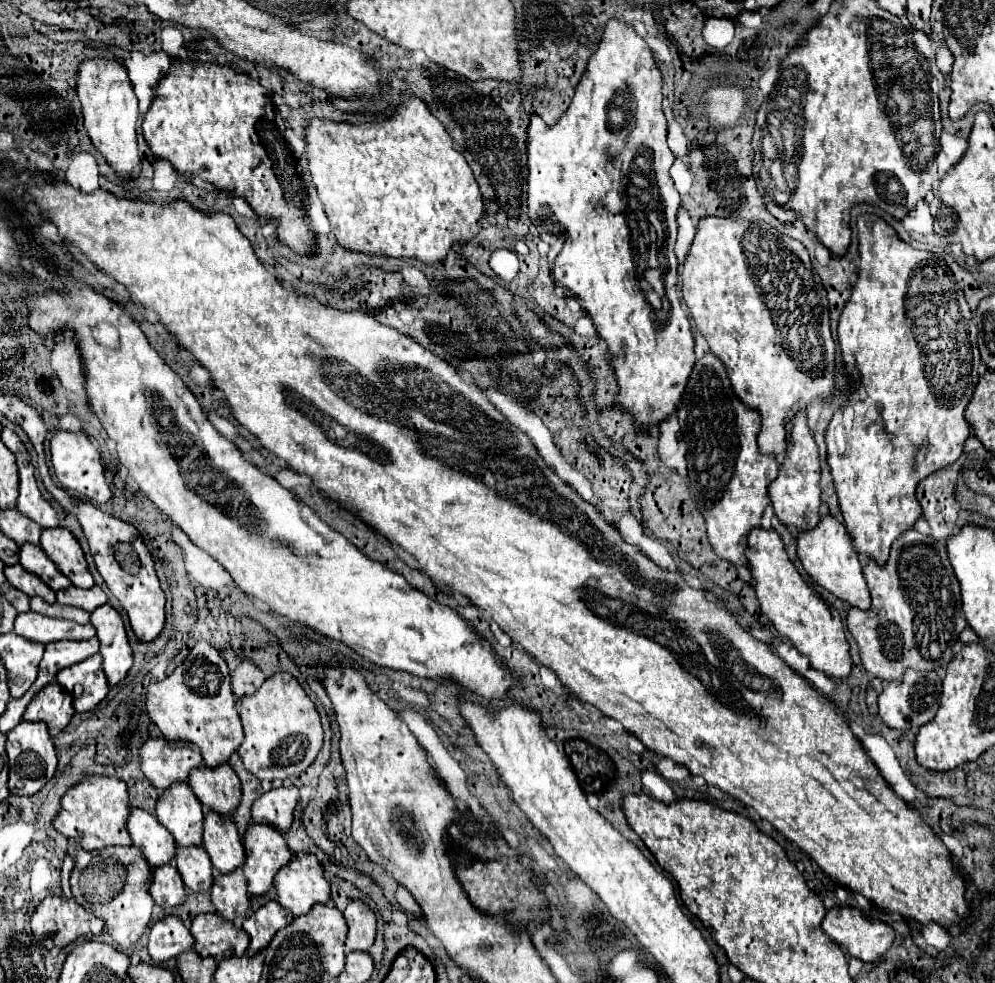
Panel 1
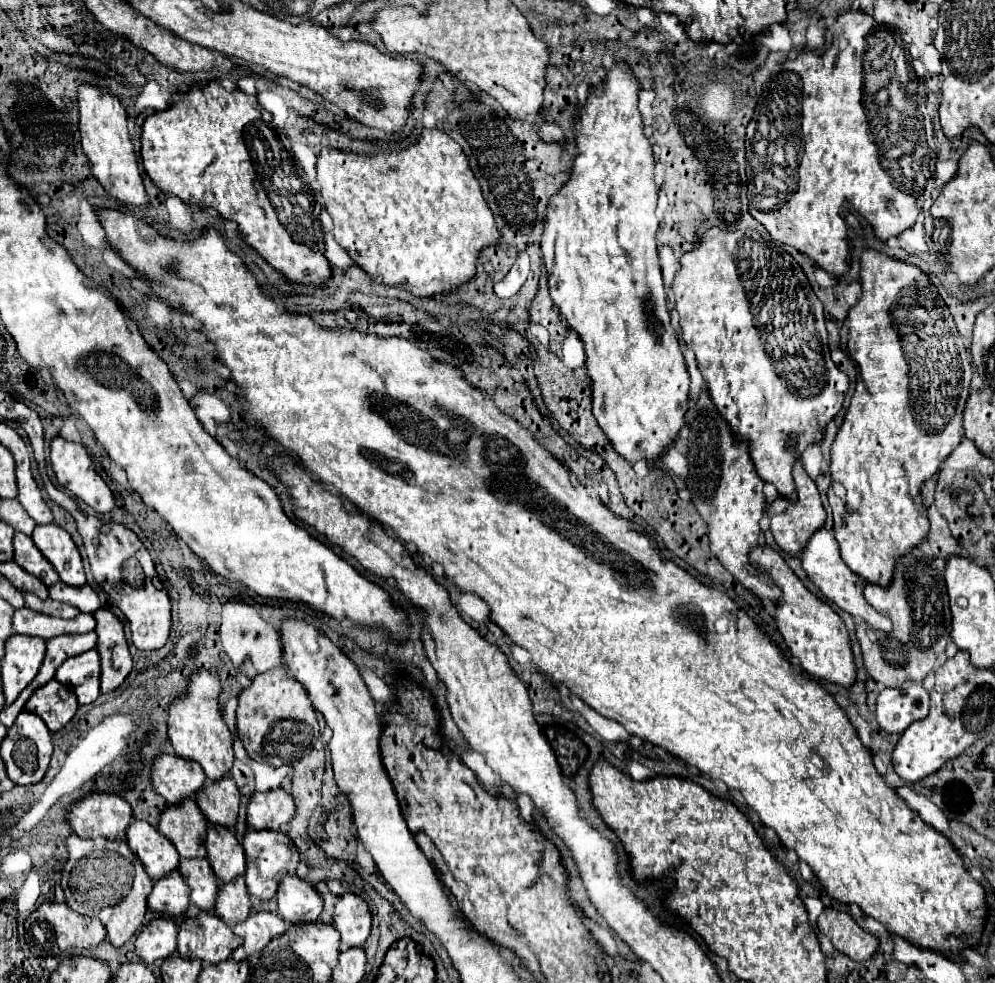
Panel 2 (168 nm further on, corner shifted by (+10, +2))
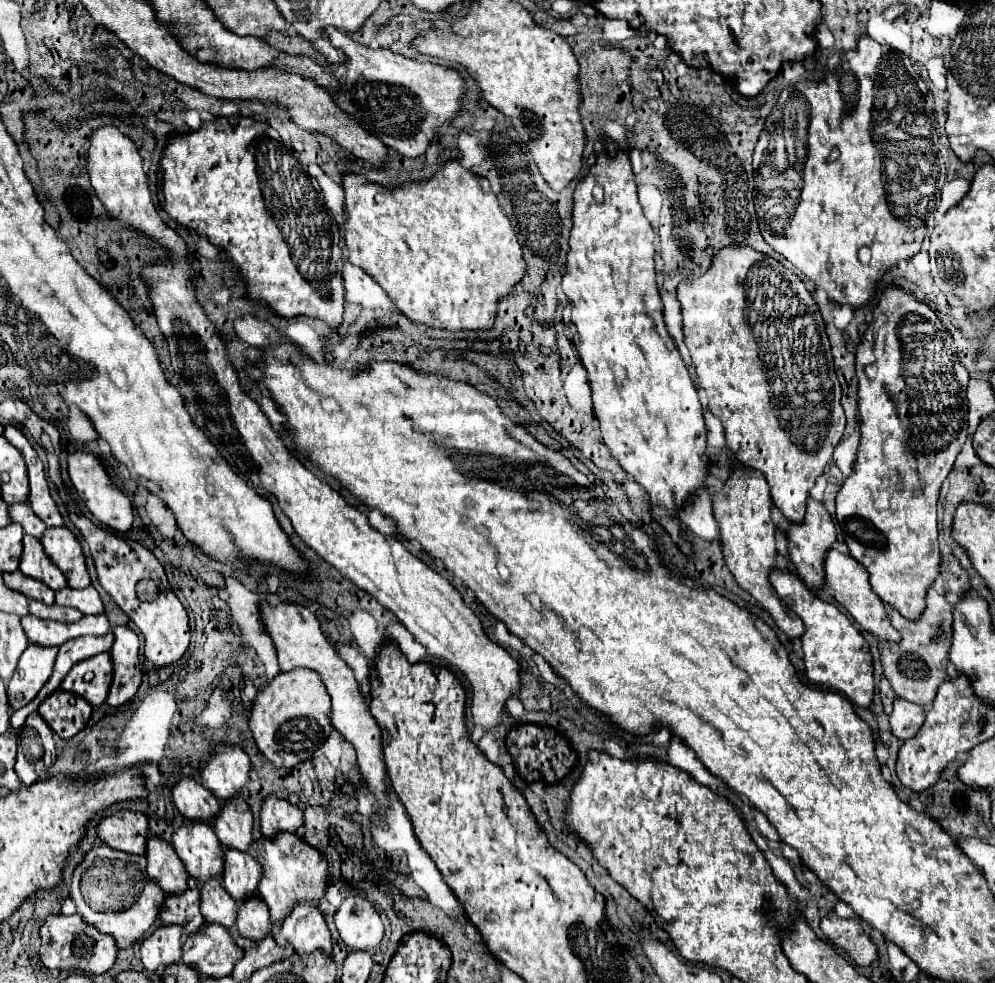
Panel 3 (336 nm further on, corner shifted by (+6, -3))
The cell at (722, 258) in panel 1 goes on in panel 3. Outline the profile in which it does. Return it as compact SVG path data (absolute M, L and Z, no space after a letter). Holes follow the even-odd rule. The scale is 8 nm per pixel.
M725 247L713 257L713 263L711 263L711 267L709 267L709 271L705 275L679 285L677 299L681 303L685 345L687 345L689 353L691 353L691 359L693 359L693 363L697 367L699 387L707 393L709 411L715 417L719 417L721 423L723 423L725 439L727 439L727 447L729 447L731 455L741 465L747 465L747 467L751 467L755 471L761 471L765 475L765 479L769 483L769 489L771 489L771 499L779 507L779 511L785 515L787 521L803 523L809 491L815 485L817 477L825 471L827 463L831 461L833 449L841 441L843 429L845 429L845 415L843 415L843 407L839 403L841 401L841 387L839 387L839 381L837 381L835 369L833 369L833 355L831 355L829 339L827 339L827 333L825 333L825 323L823 323L823 317L821 317L811 293L807 291L803 281L793 271L783 267L779 261L775 261L775 259L755 251L751 247Z

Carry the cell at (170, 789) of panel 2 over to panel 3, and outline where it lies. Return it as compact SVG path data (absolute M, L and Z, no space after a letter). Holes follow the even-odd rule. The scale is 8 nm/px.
M191 777L179 781L173 787L173 801L179 813L191 821L211 823L217 811L221 811L221 801L217 801L217 797L209 789L205 789Z

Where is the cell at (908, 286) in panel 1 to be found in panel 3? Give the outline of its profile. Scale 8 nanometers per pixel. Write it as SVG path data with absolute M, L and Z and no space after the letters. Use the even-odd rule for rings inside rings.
M889 287L883 291L883 297L879 305L875 307L875 315L887 315L887 323L881 327L869 327L869 331L863 335L861 345L857 347L857 377L859 377L859 413L861 413L861 441L859 441L859 451L857 451L857 463L853 465L853 473L845 479L839 495L837 495L837 521L841 525L841 531L845 535L845 543L851 549L851 555L857 563L861 563L871 577L871 587L873 591L883 599L885 605L897 609L903 617L917 621L923 611L925 611L925 597L929 587L935 583L939 575L939 565L941 565L941 555L939 555L939 529L937 529L937 503L939 503L939 491L943 481L953 469L955 457L959 455L965 437L967 437L967 381L969 375L959 363L957 357L957 347L953 337L947 333L939 317L923 303L919 303L915 297L911 297L907 291Z

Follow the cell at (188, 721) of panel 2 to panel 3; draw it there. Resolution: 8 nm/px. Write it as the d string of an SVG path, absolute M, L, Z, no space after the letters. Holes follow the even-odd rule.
M217 747L217 753L201 769L201 781L219 801L229 801L249 781L251 761L241 747Z

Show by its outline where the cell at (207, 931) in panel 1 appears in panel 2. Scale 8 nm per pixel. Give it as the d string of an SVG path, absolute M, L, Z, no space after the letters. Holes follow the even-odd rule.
M201 910L197 916L185 918L185 920L179 924L177 950L179 950L181 958L199 958L199 960L217 964L217 962L229 960L229 958L231 958L231 952L233 952L237 946L241 946L241 938L237 938L237 936L233 934L233 930L231 930L225 922L221 922L221 918L217 918L213 912Z

